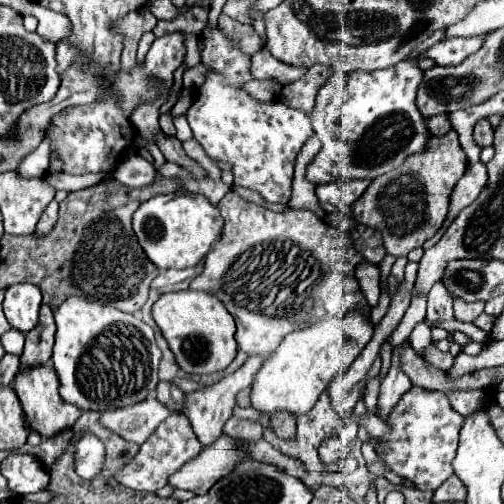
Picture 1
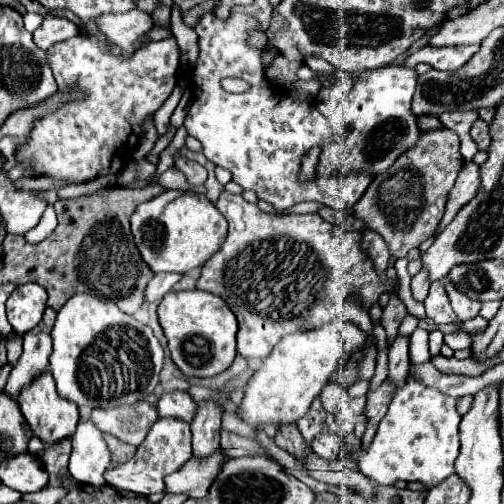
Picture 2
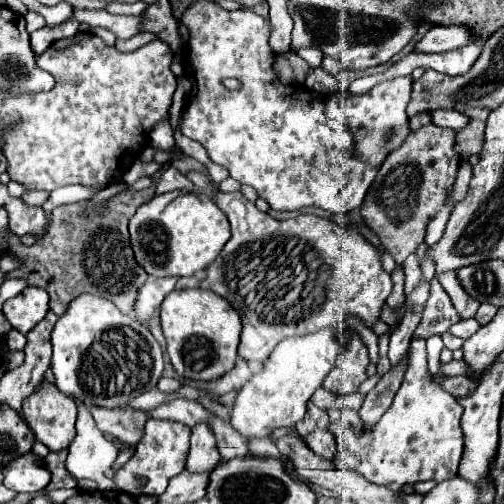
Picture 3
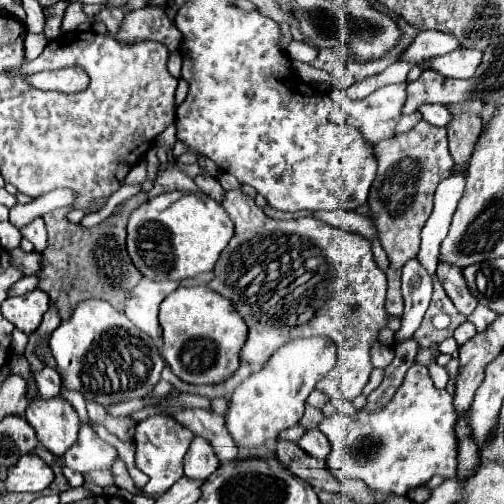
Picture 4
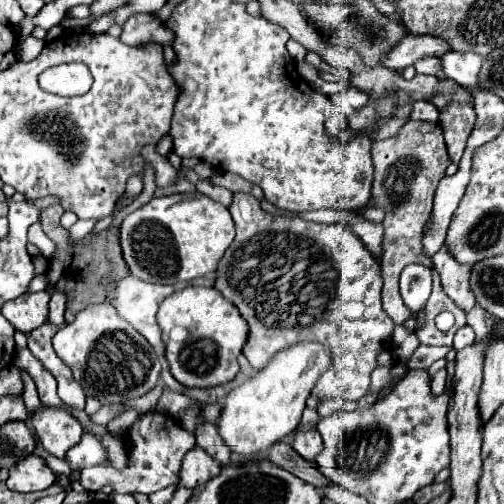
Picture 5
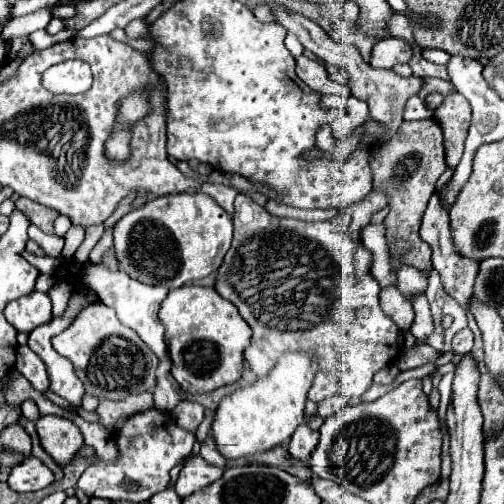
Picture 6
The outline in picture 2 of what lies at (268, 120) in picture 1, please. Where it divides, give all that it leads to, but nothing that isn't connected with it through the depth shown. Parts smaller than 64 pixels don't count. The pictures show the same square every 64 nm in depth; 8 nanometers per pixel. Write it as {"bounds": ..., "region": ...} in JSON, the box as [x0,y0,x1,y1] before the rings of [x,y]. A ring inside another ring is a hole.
{"bounds":[184,12,332,210],"region":[[[214,12],[200,18],[196,26],[200,56],[192,70],[194,102],[184,126],[190,136],[200,140],[204,156],[230,170],[236,184],[254,190],[260,200],[266,200],[276,210],[286,210],[306,200],[306,190],[298,182],[302,154],[312,146],[322,146],[324,138],[332,136],[332,130],[314,102],[296,102],[288,94],[274,94],[262,86],[260,50],[246,44],[246,32],[254,28],[258,28],[258,22],[248,14],[230,14],[226,22],[218,20]],[[224,78],[242,78],[250,84],[250,90],[242,94],[226,92],[220,86]]]}

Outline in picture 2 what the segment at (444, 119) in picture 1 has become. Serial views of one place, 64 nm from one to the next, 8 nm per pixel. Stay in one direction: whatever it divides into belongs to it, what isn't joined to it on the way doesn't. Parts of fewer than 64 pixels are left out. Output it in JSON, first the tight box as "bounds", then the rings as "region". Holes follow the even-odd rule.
{"bounds":[418,116,444,132],"region":[[[422,116],[422,118],[418,118],[418,126],[420,126],[420,130],[422,130],[422,132],[444,128],[444,126],[442,126],[442,122],[438,120],[438,116]]]}

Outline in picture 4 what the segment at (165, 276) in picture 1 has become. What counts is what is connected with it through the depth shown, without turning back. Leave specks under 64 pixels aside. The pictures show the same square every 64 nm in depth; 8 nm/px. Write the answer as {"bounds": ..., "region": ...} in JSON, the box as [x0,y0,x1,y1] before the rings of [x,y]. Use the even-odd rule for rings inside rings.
{"bounds":[124,278,178,348],"region":[[[142,278],[138,282],[138,286],[132,290],[124,314],[146,334],[150,334],[156,340],[156,346],[160,348],[160,340],[158,340],[158,310],[160,310],[160,302],[178,288],[178,282],[174,280],[148,280]]]}

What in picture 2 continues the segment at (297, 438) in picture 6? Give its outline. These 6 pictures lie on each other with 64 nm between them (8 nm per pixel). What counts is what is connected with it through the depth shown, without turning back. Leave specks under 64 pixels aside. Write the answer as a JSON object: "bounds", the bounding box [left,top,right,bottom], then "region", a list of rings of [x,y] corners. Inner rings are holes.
{"bounds":[312,434,342,462],"region":[[[320,434],[320,436],[316,436],[312,450],[316,456],[320,456],[328,462],[334,462],[338,458],[340,444],[342,444],[342,438],[338,434]]]}

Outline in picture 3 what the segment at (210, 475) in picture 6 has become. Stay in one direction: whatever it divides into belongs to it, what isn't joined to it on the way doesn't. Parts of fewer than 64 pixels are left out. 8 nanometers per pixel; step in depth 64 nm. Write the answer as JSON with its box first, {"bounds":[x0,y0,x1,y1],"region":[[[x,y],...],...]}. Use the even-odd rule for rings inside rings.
{"bounds":[186,422,220,472],"region":[[[200,422],[192,428],[192,444],[188,452],[186,468],[190,472],[208,472],[214,470],[220,462],[220,454],[216,448],[216,436],[208,422]]]}

